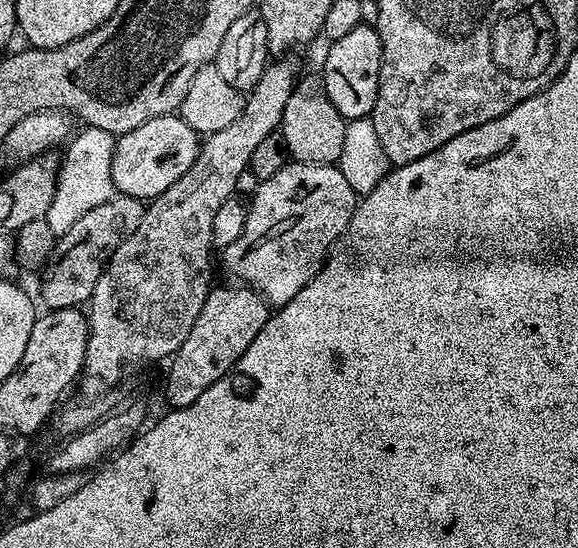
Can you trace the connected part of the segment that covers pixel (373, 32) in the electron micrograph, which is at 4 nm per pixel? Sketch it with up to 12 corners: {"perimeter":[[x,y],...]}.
{"perimeter":[[379,31],[326,48],[321,77],[343,118],[368,117],[379,91]]}

